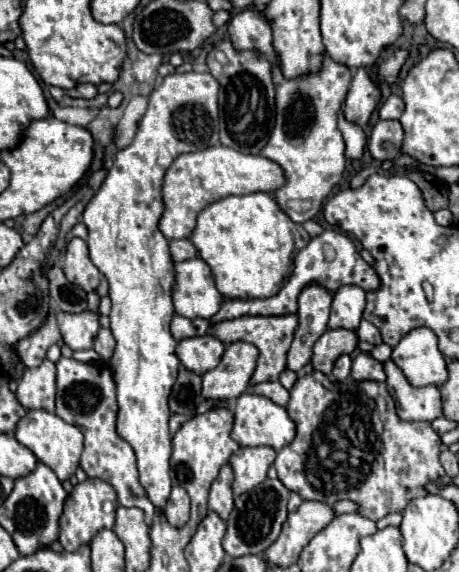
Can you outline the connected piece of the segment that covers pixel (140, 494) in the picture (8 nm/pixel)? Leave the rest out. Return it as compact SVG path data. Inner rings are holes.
M60 359L56 363L56 415L62 417L66 423L76 425L82 433L84 433L84 453L80 459L80 467L88 473L88 477L98 477L106 483L110 483L116 493L118 493L118 501L124 507L138 507L144 511L146 523L150 525L154 519L154 505L150 503L150 499L146 497L146 491L142 489L142 485L138 483L138 467L136 467L136 455L134 449L118 437L116 433L116 413L118 413L118 405L116 405L116 385L112 379L112 371L108 365L104 363L82 363L76 359Z

